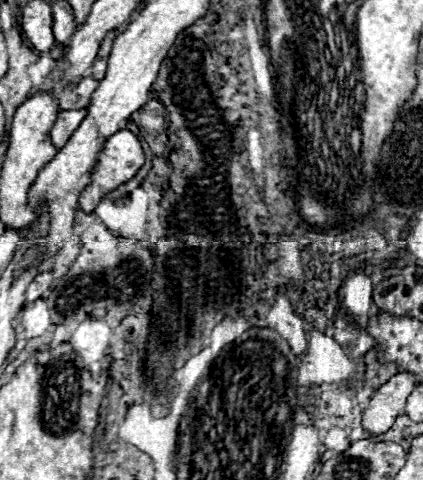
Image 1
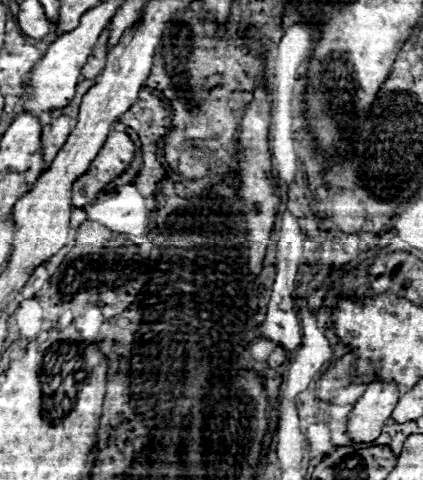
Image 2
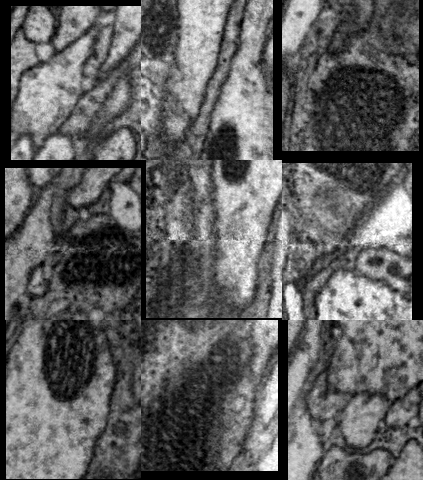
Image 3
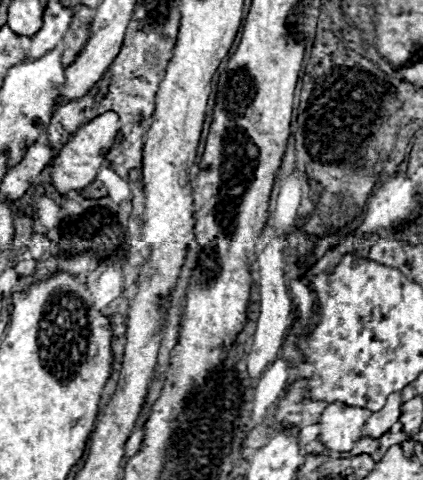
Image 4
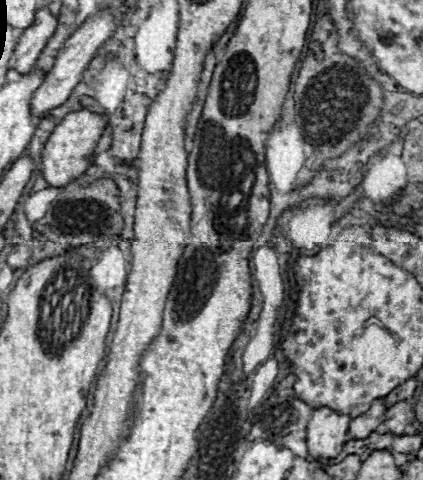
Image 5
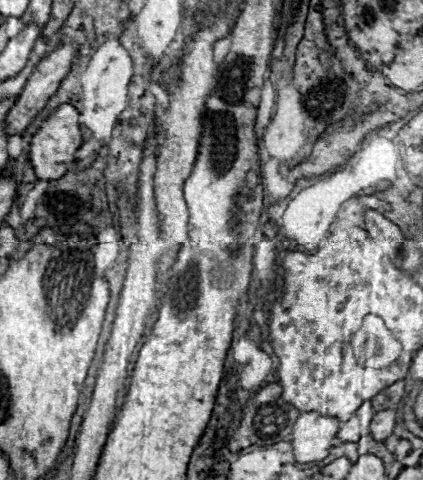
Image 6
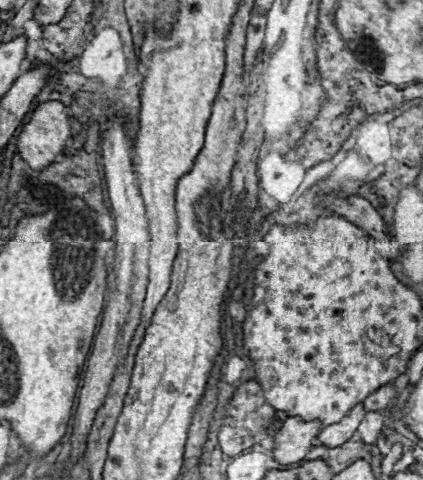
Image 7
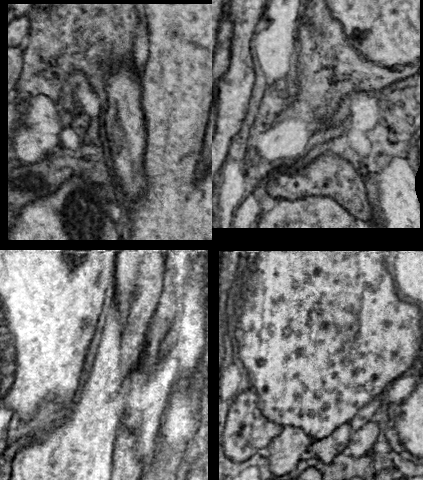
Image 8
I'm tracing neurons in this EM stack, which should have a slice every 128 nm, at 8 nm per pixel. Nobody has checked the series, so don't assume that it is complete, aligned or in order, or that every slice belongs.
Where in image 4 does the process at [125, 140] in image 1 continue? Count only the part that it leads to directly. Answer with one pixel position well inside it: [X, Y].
[74, 169]

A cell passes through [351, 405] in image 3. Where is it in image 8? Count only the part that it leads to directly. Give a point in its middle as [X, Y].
[285, 453]

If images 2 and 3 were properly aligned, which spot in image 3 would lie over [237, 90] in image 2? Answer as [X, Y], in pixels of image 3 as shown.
[227, 89]

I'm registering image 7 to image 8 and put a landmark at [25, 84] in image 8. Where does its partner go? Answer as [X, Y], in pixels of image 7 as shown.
[17, 81]

